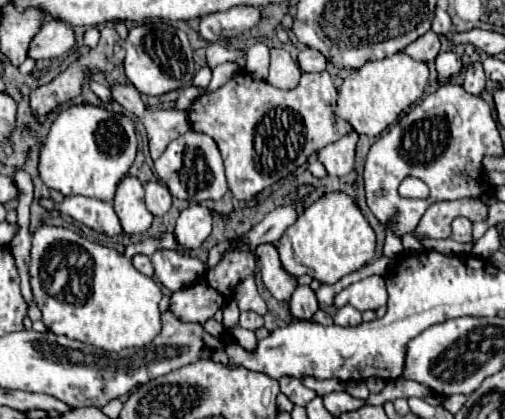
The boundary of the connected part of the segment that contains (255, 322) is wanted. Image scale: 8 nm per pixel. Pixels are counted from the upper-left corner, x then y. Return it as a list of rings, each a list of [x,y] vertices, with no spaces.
[[[244,311],[240,313],[240,321],[238,321],[240,327],[244,329],[250,329],[250,331],[256,331],[264,325],[264,319],[258,315],[258,313],[252,313],[252,311]]]

